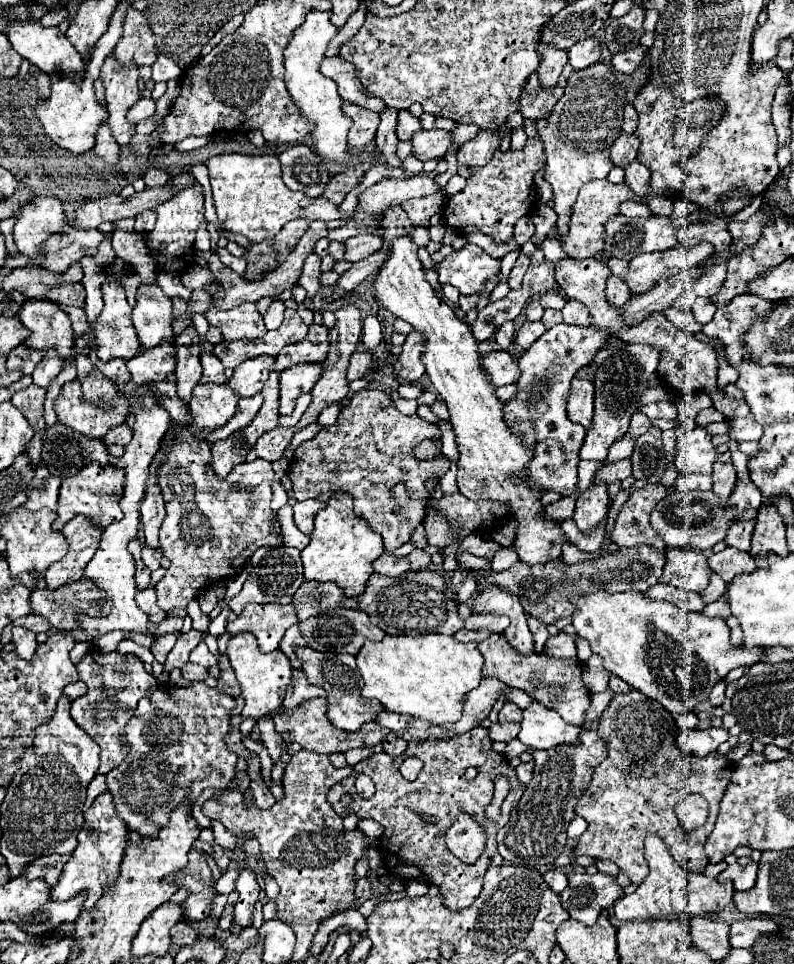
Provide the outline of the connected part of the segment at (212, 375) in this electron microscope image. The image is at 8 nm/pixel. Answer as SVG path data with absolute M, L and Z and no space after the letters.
M201 352L201 366L203 366L203 376L199 384L225 384L227 382L223 374L223 364L215 358L215 354Z

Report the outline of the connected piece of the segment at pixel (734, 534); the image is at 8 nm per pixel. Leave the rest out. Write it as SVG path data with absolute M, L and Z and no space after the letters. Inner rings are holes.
M735 520L727 532L727 538L725 538L727 546L733 546L739 550L749 550L753 526L755 526L753 520Z

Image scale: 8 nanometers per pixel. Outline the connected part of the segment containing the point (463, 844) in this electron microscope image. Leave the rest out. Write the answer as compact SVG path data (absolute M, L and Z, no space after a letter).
M461 814L447 832L447 848L465 864L475 864L485 846L485 832L479 824Z

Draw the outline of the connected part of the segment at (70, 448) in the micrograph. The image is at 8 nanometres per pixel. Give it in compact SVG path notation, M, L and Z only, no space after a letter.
M55 424L45 430L43 446L43 466L59 478L75 476L87 462L99 462L103 466L111 464L111 454L101 440L87 438L75 430Z

